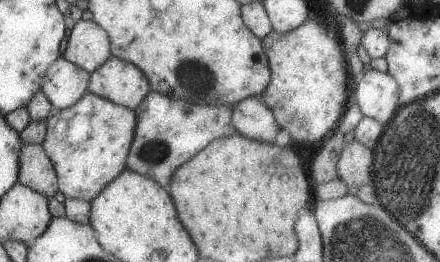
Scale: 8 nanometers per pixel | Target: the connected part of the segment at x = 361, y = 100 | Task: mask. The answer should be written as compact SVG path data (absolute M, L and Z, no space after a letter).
M370 69L361 73L354 84L353 97L364 117L388 124L400 108L397 82L386 72Z

